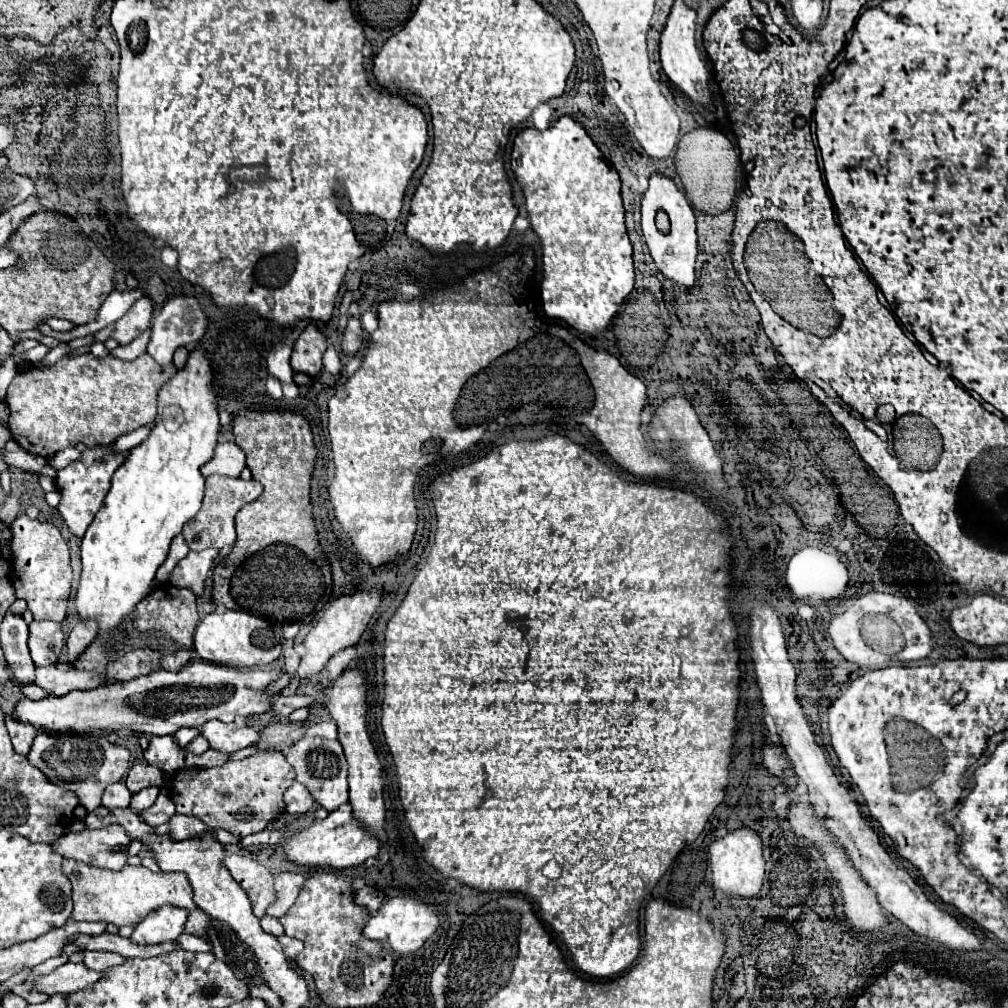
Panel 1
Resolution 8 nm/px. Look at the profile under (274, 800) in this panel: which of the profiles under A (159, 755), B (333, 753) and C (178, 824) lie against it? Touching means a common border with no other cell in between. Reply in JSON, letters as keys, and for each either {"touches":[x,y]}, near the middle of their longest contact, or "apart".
{"A":{"touches":[176,771]},"B":{"touches":[291,765]},"C":{"touches":[195,817]}}

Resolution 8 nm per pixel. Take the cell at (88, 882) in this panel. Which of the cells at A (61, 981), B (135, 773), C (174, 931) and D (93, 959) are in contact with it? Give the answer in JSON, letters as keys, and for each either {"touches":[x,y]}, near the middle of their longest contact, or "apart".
{"A":"apart","B":"apart","C":{"touches":[171,905]},"D":"apart"}

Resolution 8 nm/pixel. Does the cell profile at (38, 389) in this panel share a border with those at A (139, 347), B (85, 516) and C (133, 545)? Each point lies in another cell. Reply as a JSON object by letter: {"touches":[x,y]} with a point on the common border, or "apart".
{"A":{"touches":[126,360]},"B":{"touches":[99,445]},"C":{"touches":[157,398]}}

